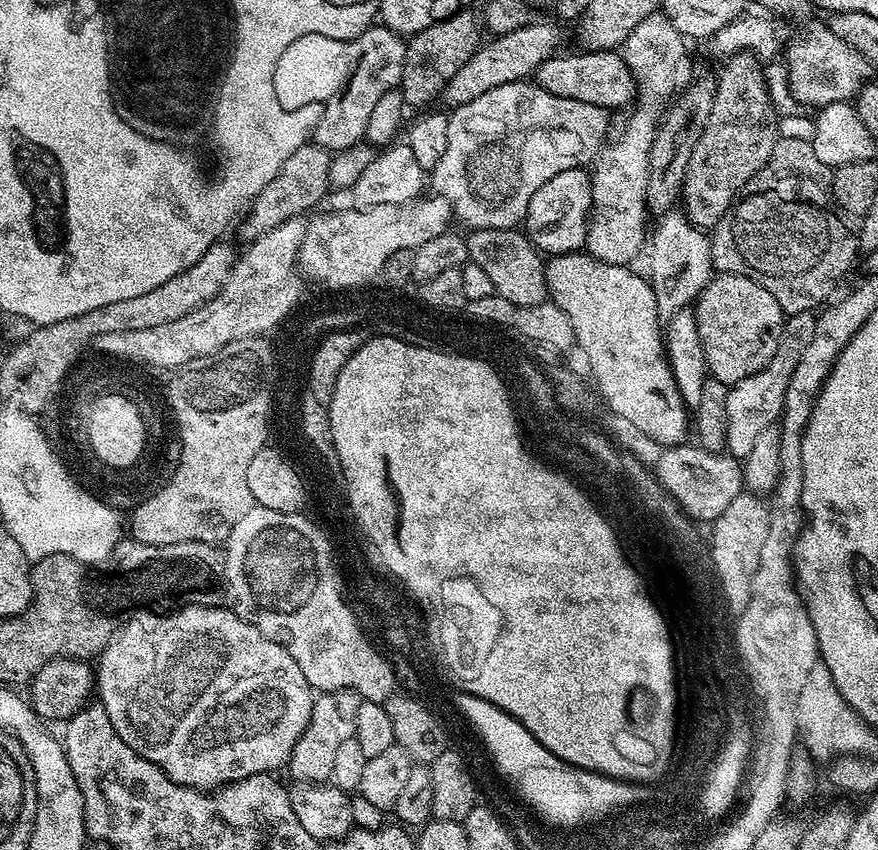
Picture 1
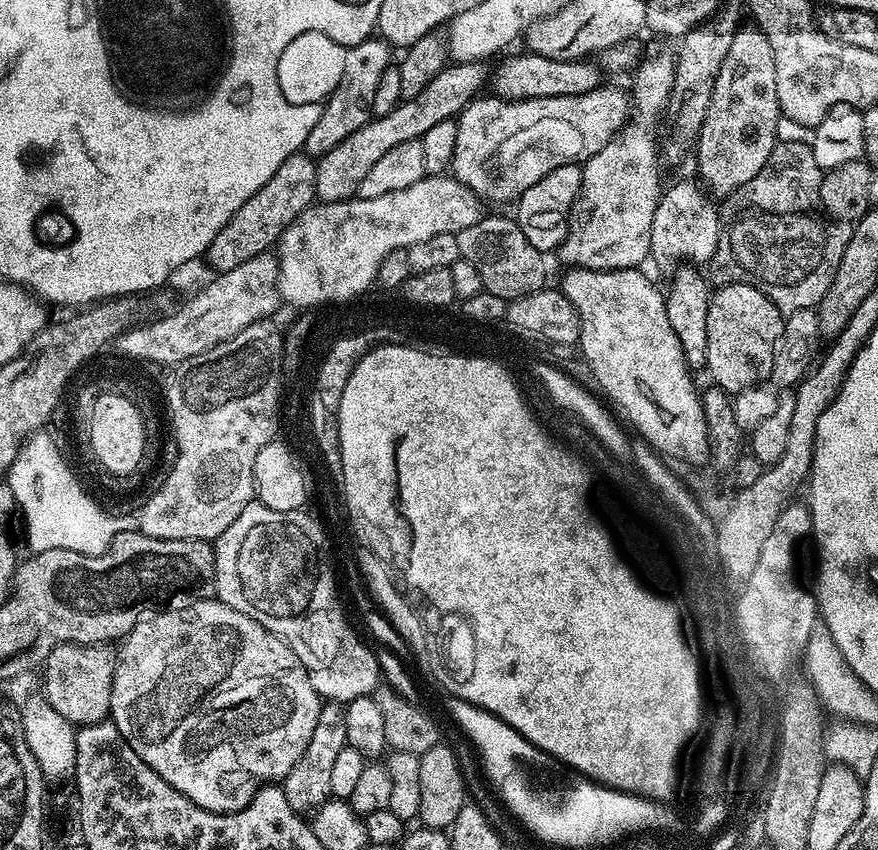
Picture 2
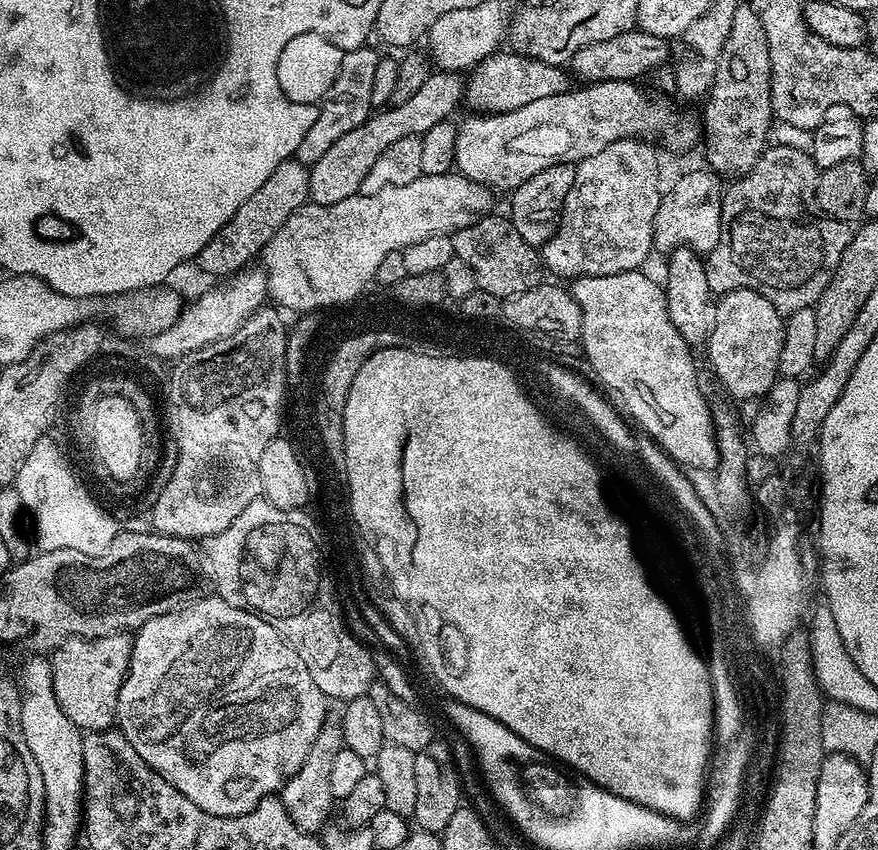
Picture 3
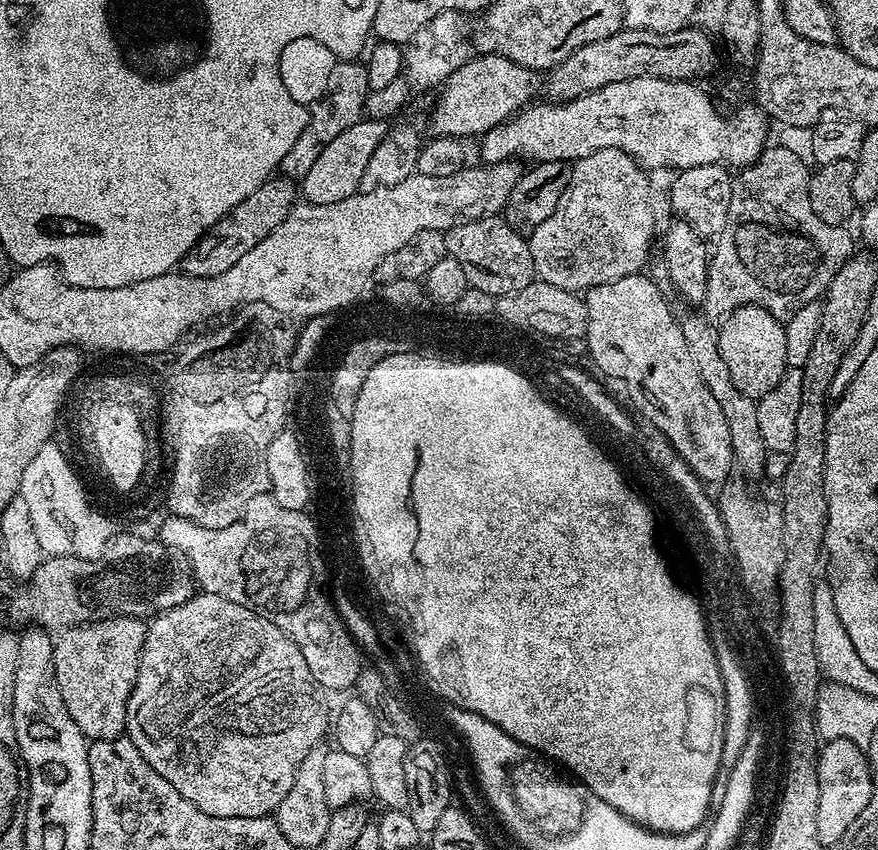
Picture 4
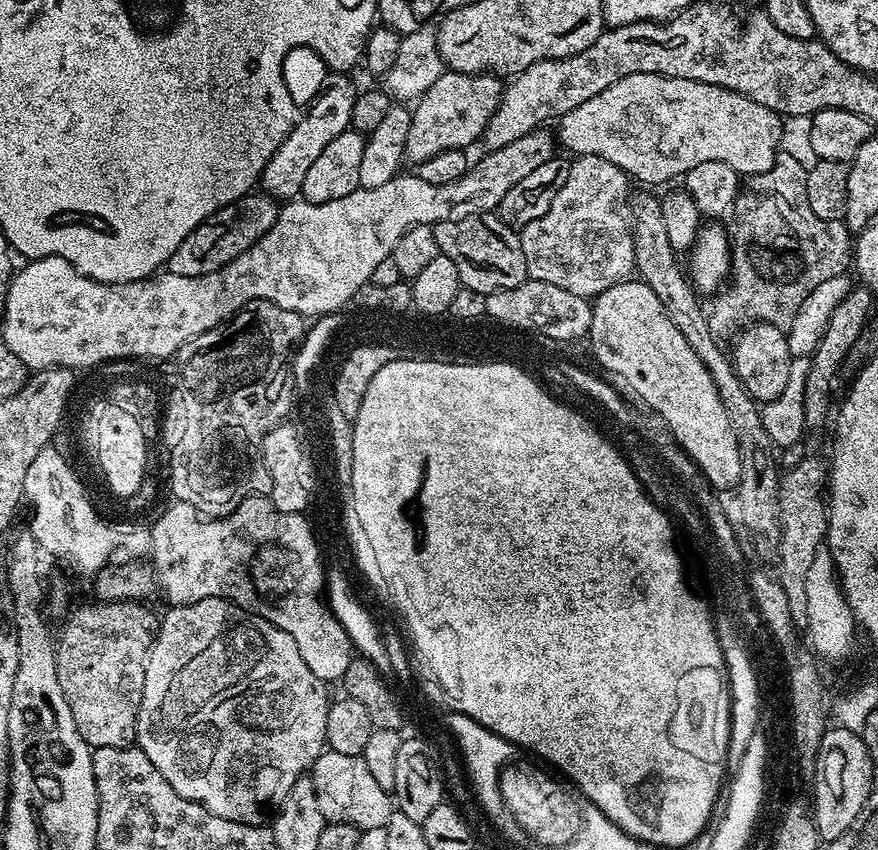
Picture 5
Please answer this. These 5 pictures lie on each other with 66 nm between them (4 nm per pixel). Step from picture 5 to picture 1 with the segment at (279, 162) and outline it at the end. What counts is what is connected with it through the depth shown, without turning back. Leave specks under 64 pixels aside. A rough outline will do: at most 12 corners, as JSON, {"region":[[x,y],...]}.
{"region":[[383,26],[354,41],[354,67],[324,104],[315,143],[364,140],[378,98],[399,88],[406,40]]}

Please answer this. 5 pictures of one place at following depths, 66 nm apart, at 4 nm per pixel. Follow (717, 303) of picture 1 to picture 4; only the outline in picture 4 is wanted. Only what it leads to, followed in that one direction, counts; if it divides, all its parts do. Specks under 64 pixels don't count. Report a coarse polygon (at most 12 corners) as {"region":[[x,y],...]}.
{"region":[[743,304],[716,341],[734,386],[754,401],[782,382],[784,324]]}

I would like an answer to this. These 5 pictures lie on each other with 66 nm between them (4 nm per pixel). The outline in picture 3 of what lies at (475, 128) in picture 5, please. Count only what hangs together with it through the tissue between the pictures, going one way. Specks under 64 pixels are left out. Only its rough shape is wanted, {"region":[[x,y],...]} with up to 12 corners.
{"region":[[511,50],[471,69],[464,100],[484,114],[569,91],[569,73]]}

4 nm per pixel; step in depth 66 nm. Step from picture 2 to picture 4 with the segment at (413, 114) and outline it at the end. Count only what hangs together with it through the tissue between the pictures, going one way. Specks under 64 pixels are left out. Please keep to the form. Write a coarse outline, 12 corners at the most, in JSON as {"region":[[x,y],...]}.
{"region":[[383,120],[342,130],[299,181],[309,204],[360,191]]}

